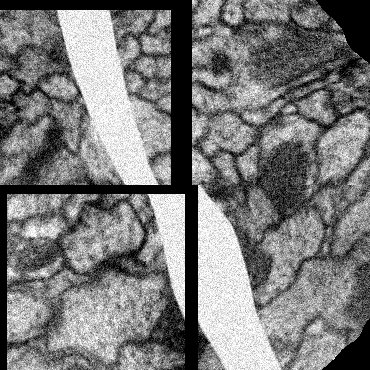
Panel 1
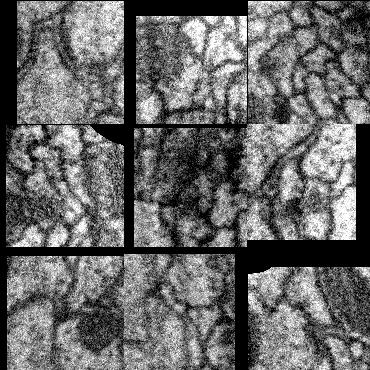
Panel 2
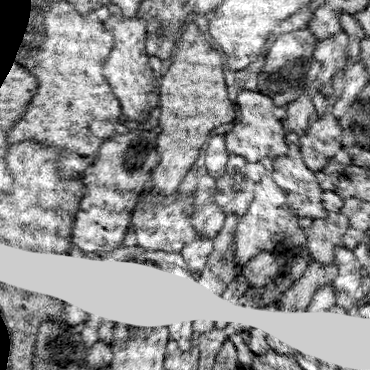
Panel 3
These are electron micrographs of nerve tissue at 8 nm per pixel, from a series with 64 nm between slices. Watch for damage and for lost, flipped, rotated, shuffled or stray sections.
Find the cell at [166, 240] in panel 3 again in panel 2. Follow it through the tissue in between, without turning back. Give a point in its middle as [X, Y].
[252, 232]

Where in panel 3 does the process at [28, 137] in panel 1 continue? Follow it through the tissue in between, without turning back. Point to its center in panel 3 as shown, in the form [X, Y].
[331, 201]

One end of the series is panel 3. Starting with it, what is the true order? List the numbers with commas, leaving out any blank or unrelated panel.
3, 2, 1

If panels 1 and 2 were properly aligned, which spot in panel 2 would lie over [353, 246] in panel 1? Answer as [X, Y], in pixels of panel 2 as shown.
[146, 315]

